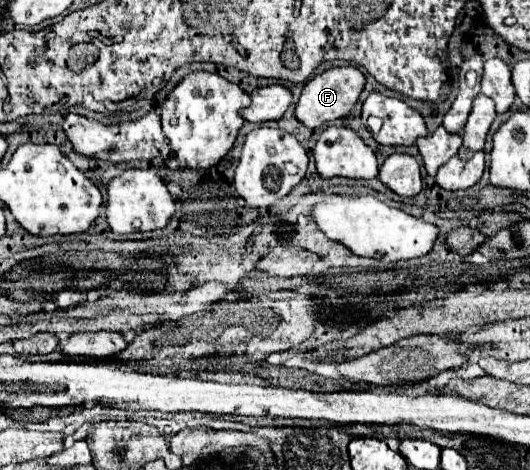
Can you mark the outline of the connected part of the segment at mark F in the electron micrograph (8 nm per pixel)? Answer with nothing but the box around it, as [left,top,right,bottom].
[296,66,364,128]

